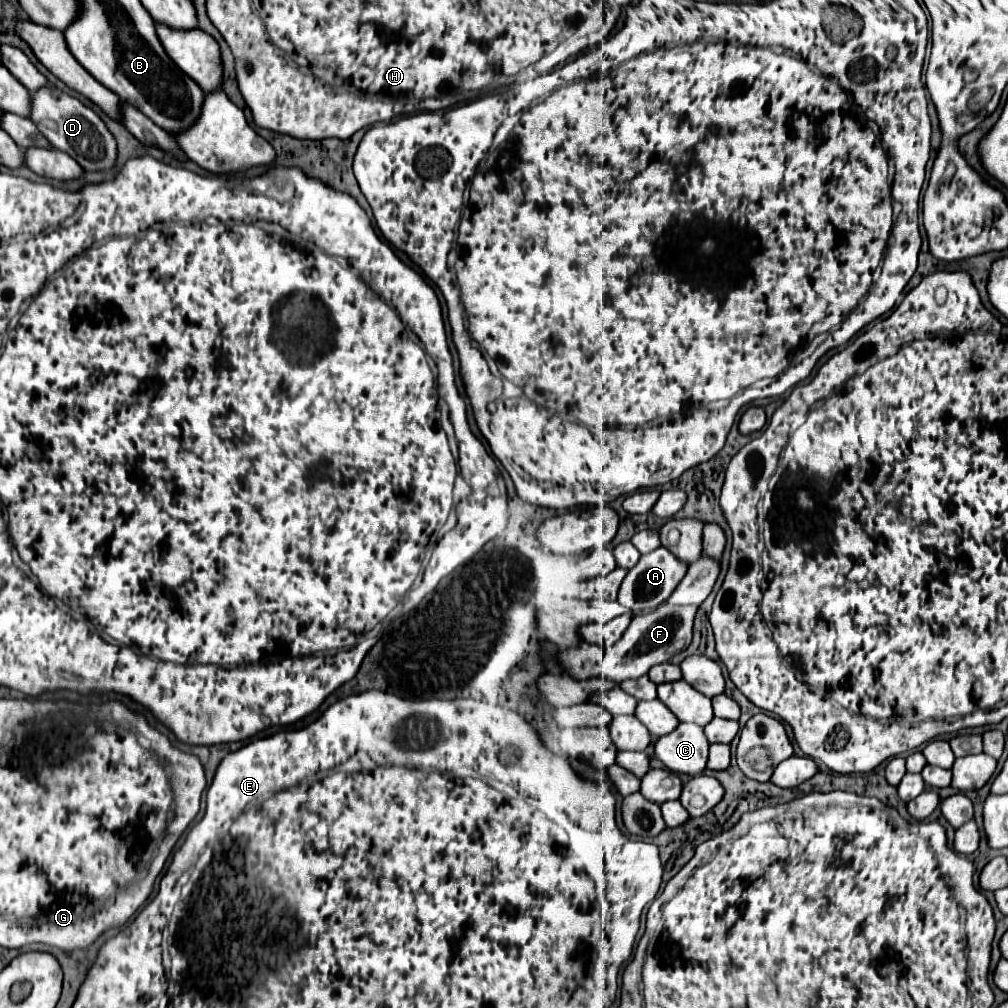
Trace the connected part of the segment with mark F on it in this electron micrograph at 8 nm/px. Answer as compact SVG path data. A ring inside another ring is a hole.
M666 602L666 604L650 610L648 614L634 616L628 630L624 632L624 636L612 648L600 648L596 644L580 642L580 646L576 646L572 650L560 650L558 660L566 668L566 672L578 680L596 678L596 676L604 676L612 682L640 678L652 666L668 662L674 654L686 650L690 646L696 612L698 612L698 606L694 606L694 604L676 606L676 604Z

